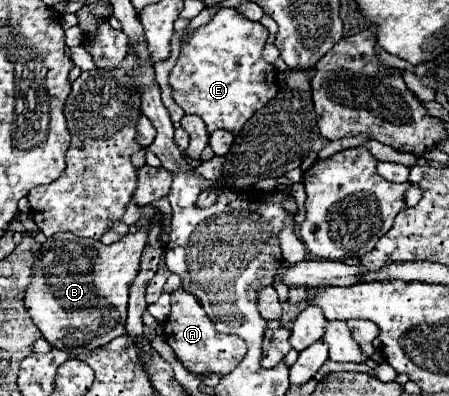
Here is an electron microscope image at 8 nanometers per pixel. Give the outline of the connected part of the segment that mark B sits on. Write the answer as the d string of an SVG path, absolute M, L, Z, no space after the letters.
M148 226L138 228L136 232L128 232L110 246L74 234L54 234L48 238L46 244L42 244L42 250L34 258L32 282L24 290L24 306L34 324L40 328L42 336L54 348L78 356L78 354L88 354L90 350L104 346L110 340L124 334L128 288L140 270L140 256L142 250L146 248L146 238L148 238Z

